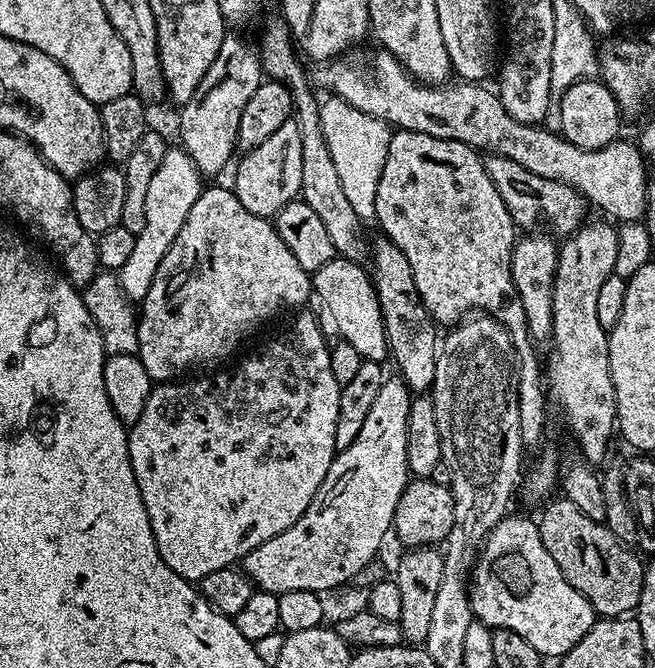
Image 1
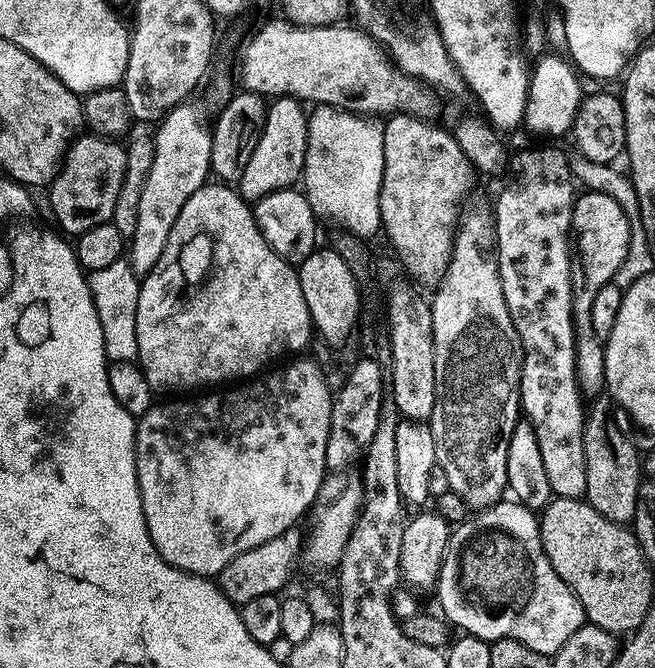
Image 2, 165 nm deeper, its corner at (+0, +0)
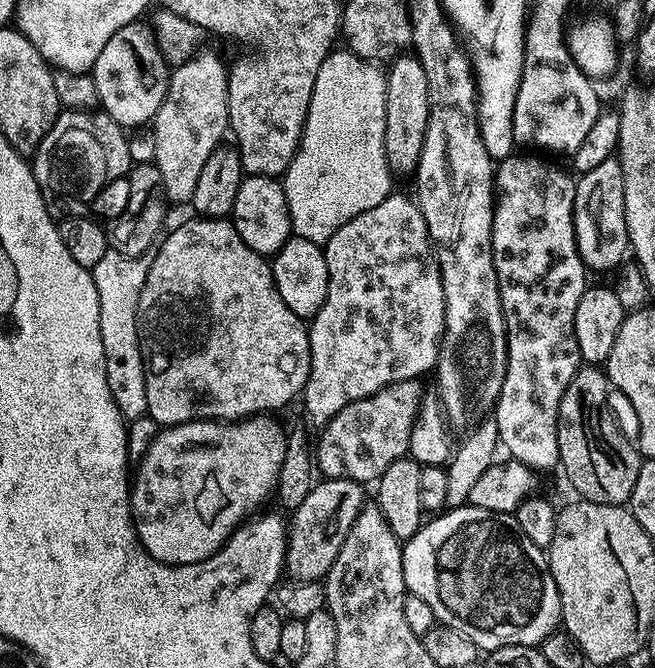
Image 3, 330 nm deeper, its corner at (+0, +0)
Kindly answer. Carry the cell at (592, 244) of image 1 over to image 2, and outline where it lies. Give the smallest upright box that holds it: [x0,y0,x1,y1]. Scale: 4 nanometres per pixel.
[572,191,630,394]

